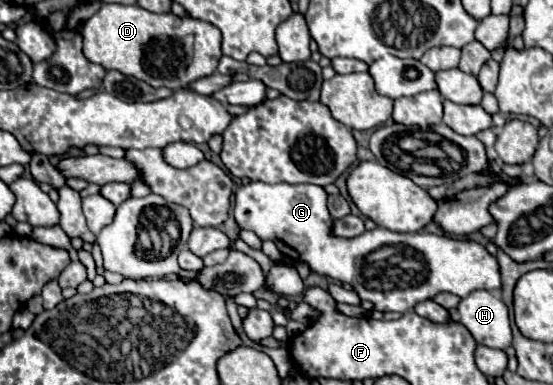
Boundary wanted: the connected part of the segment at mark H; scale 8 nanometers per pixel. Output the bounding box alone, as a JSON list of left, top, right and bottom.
[458,289,512,349]

